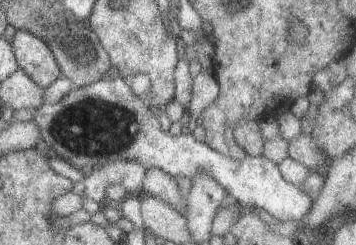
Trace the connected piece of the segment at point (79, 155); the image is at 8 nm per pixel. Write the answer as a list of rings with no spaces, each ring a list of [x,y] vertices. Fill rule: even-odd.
[[[103,76],[91,84],[73,88],[55,104],[40,104],[30,120],[37,126],[41,140],[48,146],[50,153],[59,156],[69,162],[71,166],[82,171],[92,170],[119,160],[135,160],[147,171],[155,168],[175,179],[184,176],[191,179],[195,172],[203,172],[203,174],[211,176],[217,184],[221,185],[221,188],[224,188],[227,192],[227,199],[235,200],[249,208],[260,208],[278,223],[286,220],[299,222],[309,212],[312,205],[313,198],[307,192],[285,182],[277,168],[277,163],[271,162],[261,155],[245,155],[240,159],[232,159],[209,148],[204,142],[198,142],[191,133],[170,135],[169,132],[161,130],[157,115],[149,111],[146,95],[137,96],[133,93],[127,79],[121,76],[115,76],[115,78]]]

